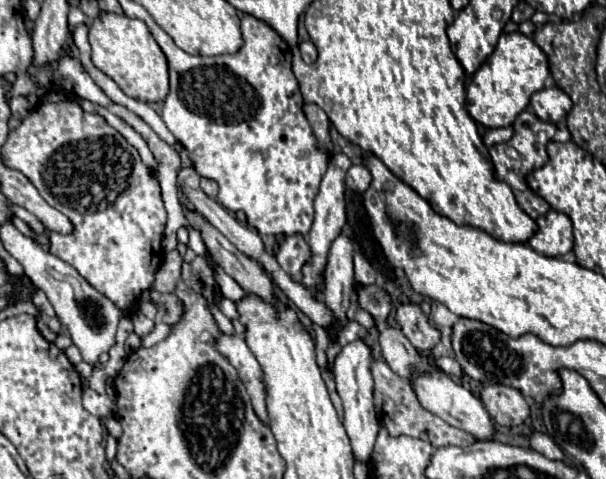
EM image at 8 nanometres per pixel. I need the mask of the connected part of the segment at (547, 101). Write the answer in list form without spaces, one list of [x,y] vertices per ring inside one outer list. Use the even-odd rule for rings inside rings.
[[[544,88],[536,94],[532,94],[530,98],[530,104],[536,112],[536,116],[540,120],[546,120],[546,122],[558,122],[562,120],[570,108],[572,108],[572,100],[566,92],[562,92],[560,88]]]

